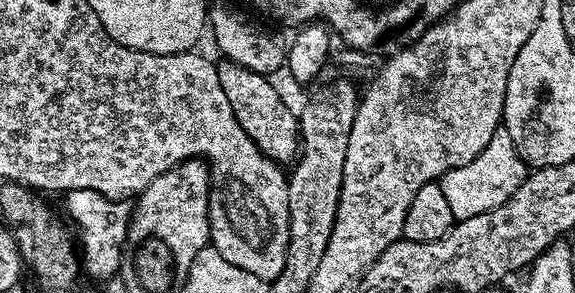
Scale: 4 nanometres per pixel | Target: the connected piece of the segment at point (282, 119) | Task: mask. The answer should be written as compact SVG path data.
M226 60L218 63L221 88L229 100L229 108L233 108L233 116L237 124L253 140L257 149L276 164L290 163L299 153L299 120L296 111L290 110L283 103L281 95L275 91L272 79L266 74L258 74L252 70L241 68L235 62Z

